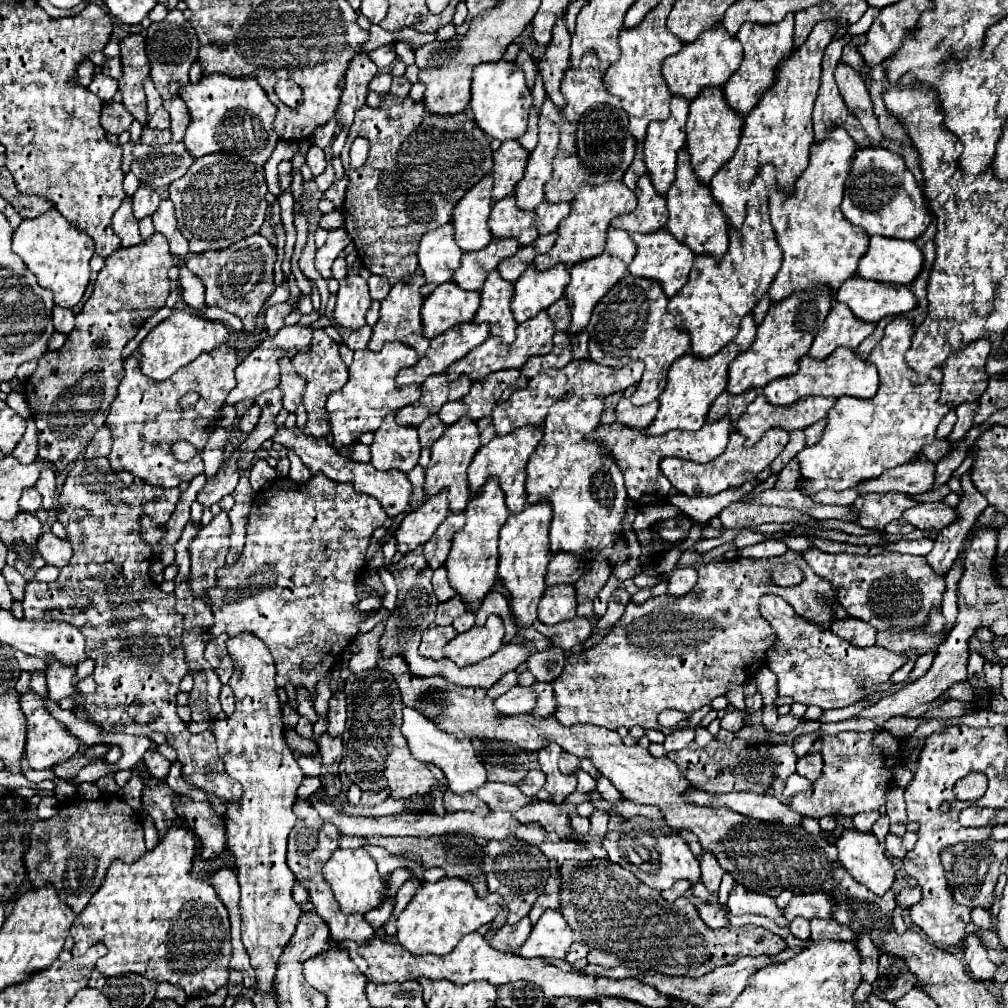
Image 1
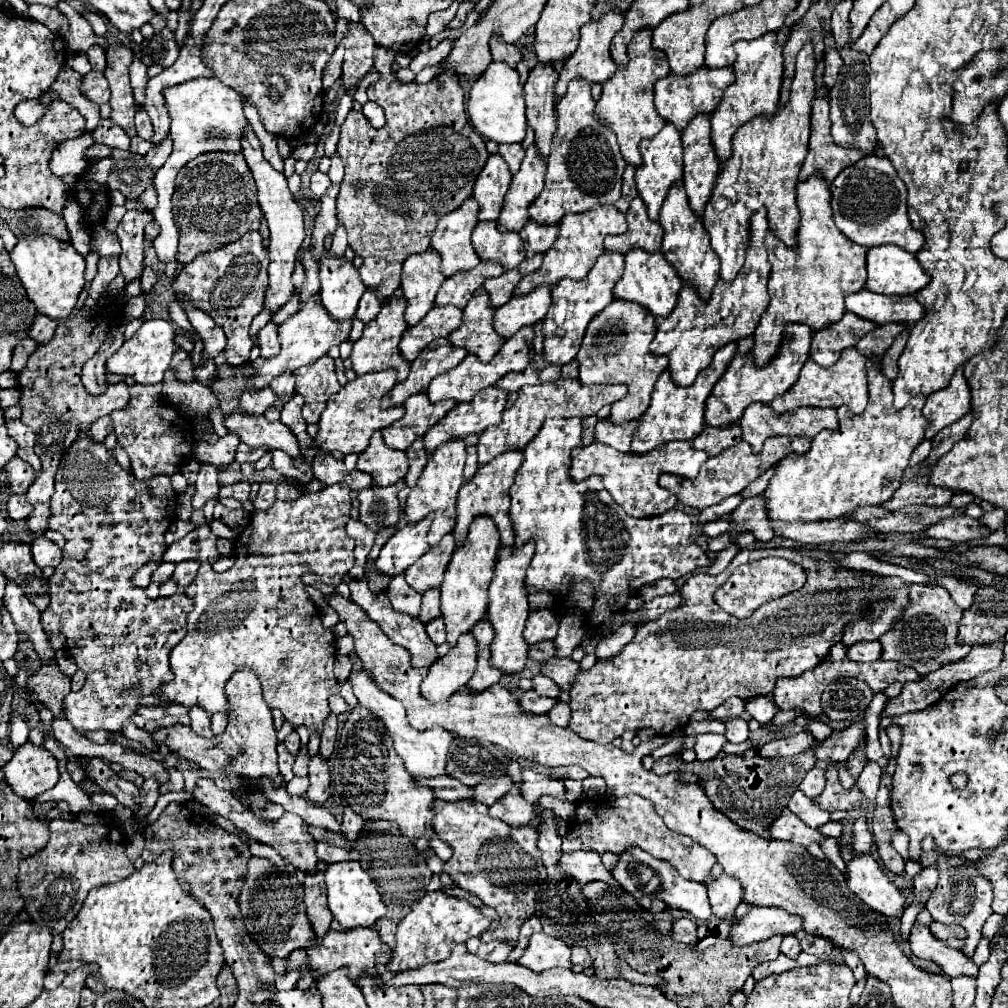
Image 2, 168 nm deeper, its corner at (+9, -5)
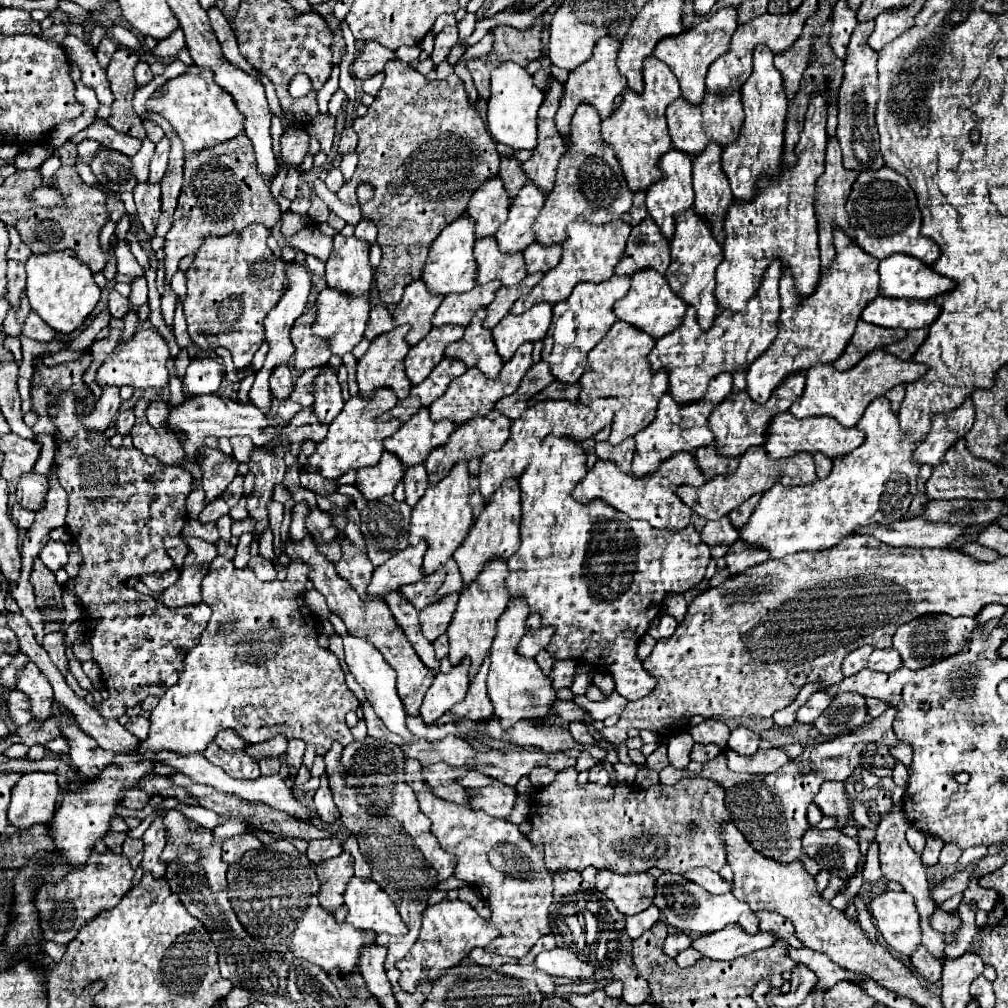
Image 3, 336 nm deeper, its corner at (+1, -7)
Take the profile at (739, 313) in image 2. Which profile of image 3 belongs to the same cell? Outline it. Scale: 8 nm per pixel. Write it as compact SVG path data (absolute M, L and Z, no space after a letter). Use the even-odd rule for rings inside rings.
M775 257L771 265L763 273L763 281L755 297L745 305L743 311L731 313L721 311L715 317L715 323L709 331L703 331L695 321L695 309L687 309L683 323L667 337L661 337L653 351L649 353L651 369L667 369L669 371L669 391L679 403L699 401L709 385L709 379L717 373L729 371L733 373L739 367L747 367L755 361L767 347L773 343L777 333L779 319L779 277L781 277L781 261Z

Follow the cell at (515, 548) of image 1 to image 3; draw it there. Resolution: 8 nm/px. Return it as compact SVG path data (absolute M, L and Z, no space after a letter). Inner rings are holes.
M515 597L515 601L509 601L507 609L497 621L497 635L493 639L493 649L491 649L491 669L487 677L487 691L489 691L489 699L493 701L495 715L501 719L503 729L513 727L519 719L543 719L549 713L549 705L557 699L549 677L541 673L535 659L521 657L517 653L517 645L521 637L527 633L525 621L529 613L525 603L527 601L523 601L523 597Z

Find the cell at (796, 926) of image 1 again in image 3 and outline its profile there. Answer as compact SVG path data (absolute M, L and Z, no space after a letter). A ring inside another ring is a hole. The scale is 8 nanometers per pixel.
M797 963L791 971L791 991L787 995L779 995L777 997L777 1003L779 1007L797 1007L803 1003L803 999L807 997L807 993L815 987L817 983L817 977L815 973L803 965L803 963Z

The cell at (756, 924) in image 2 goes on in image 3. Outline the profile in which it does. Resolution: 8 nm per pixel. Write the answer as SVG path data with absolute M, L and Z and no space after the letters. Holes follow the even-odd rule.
M727 925L721 931L695 939L693 947L709 959L731 961L731 959L737 959L751 951L767 949L775 941L777 941L777 935L773 931L759 929L759 933L751 935L751 933L743 933L743 929L739 929L739 925Z

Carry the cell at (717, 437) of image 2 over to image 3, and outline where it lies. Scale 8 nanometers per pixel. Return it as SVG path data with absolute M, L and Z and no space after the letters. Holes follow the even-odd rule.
M707 445L703 449L697 449L695 451L695 457L697 457L697 463L701 467L701 471L705 473L707 479L719 475L719 473L735 473L737 465L739 465L739 457L719 457L717 449Z

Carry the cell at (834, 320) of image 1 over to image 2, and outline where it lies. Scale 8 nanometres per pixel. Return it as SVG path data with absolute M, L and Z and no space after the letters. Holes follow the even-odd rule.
M847 311L839 323L815 333L809 357L821 367L831 367L833 363L837 363L843 349L855 347L863 335L877 327L879 325L867 319L859 319L857 315L851 315Z

